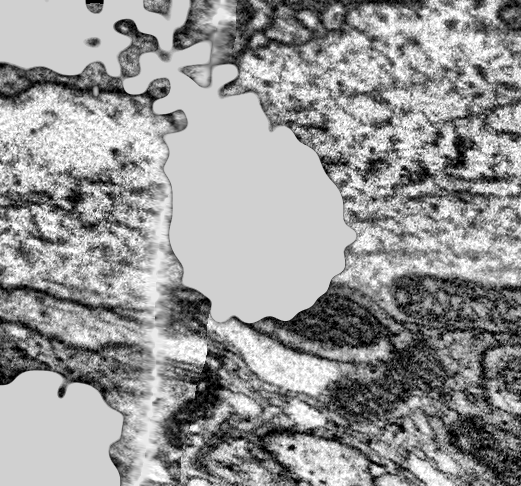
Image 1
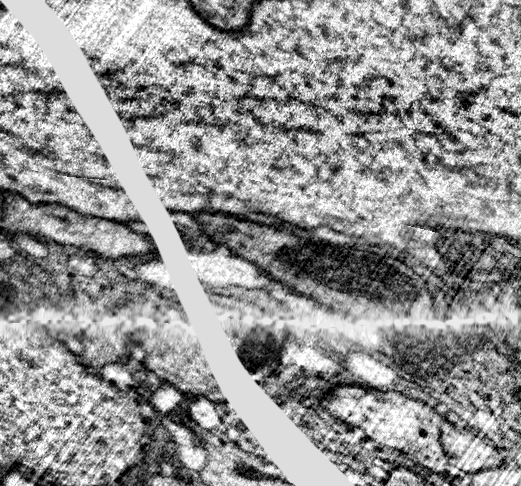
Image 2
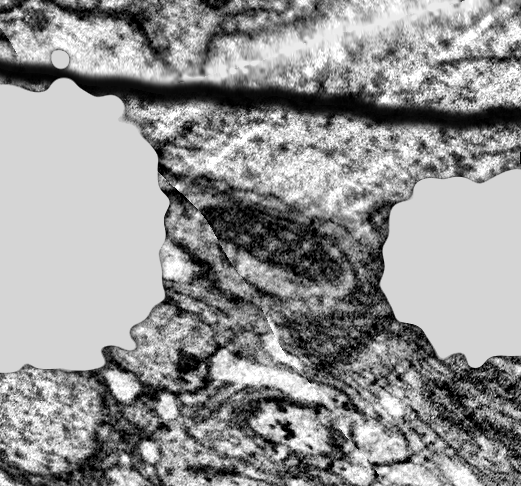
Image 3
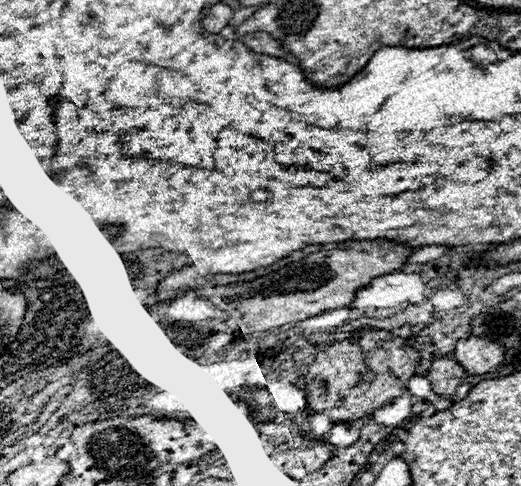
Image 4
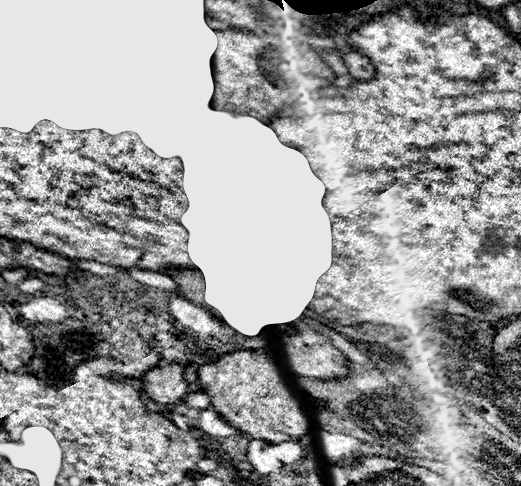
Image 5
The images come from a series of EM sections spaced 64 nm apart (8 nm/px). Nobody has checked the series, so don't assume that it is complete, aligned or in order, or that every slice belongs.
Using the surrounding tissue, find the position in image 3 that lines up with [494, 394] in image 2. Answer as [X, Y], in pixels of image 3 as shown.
[405, 386]

